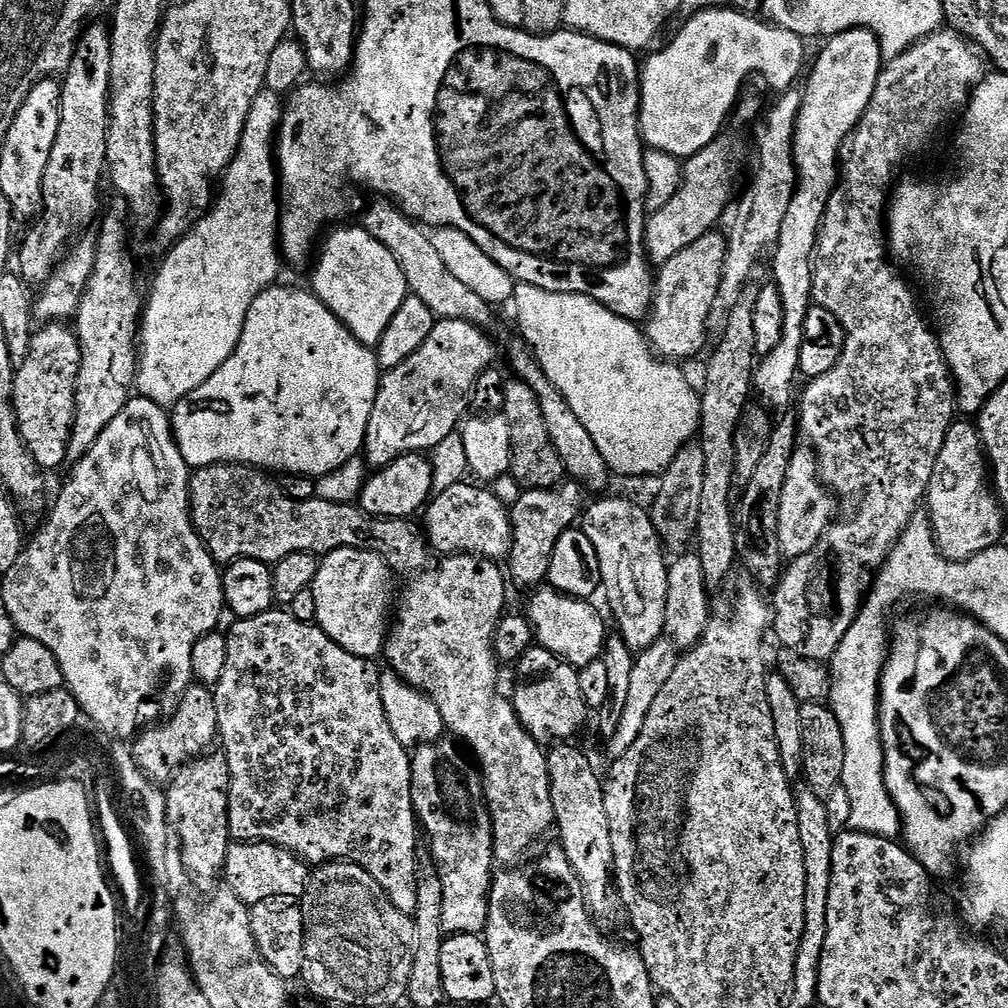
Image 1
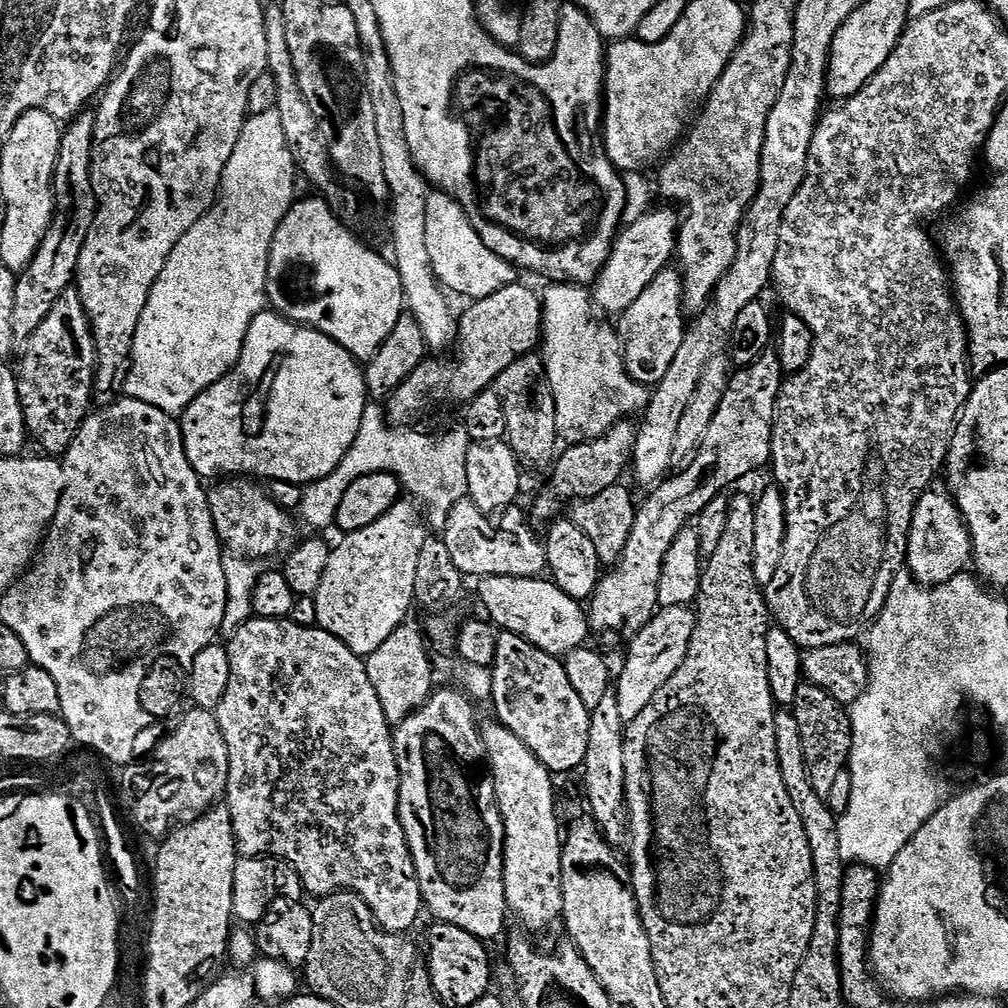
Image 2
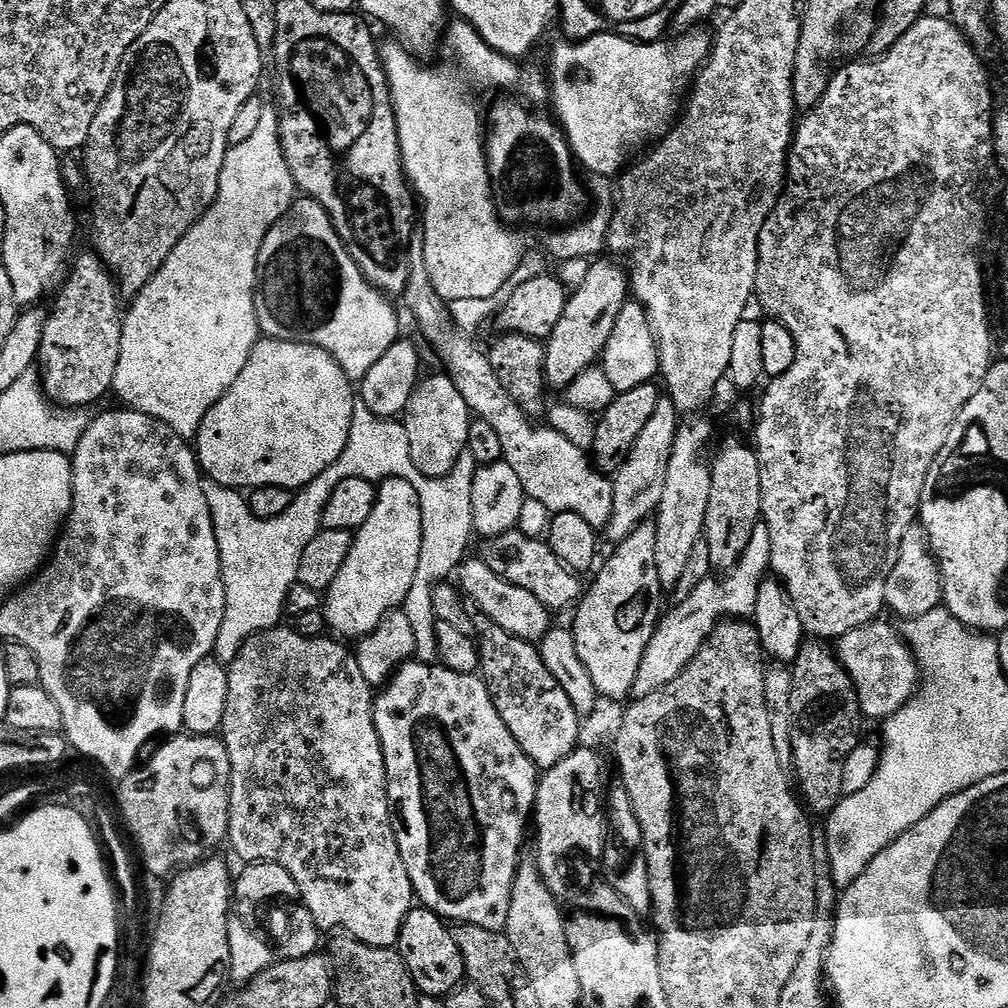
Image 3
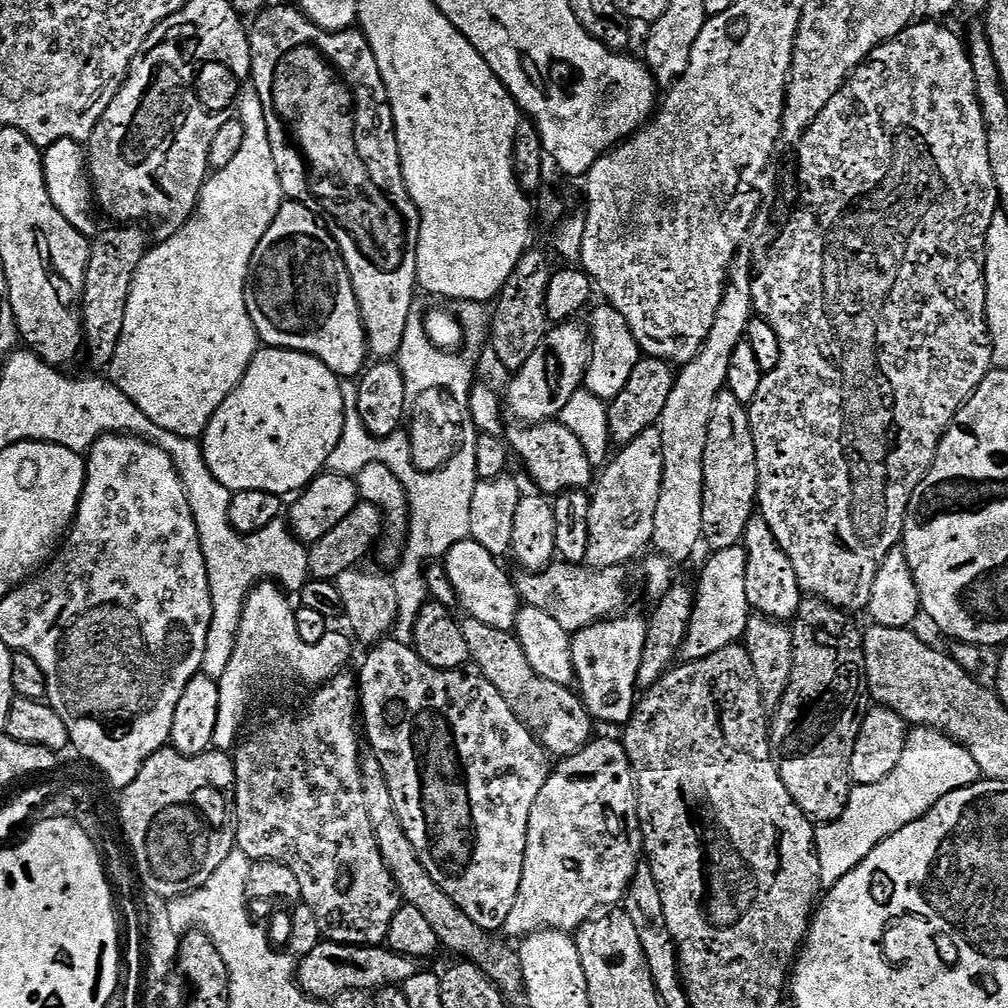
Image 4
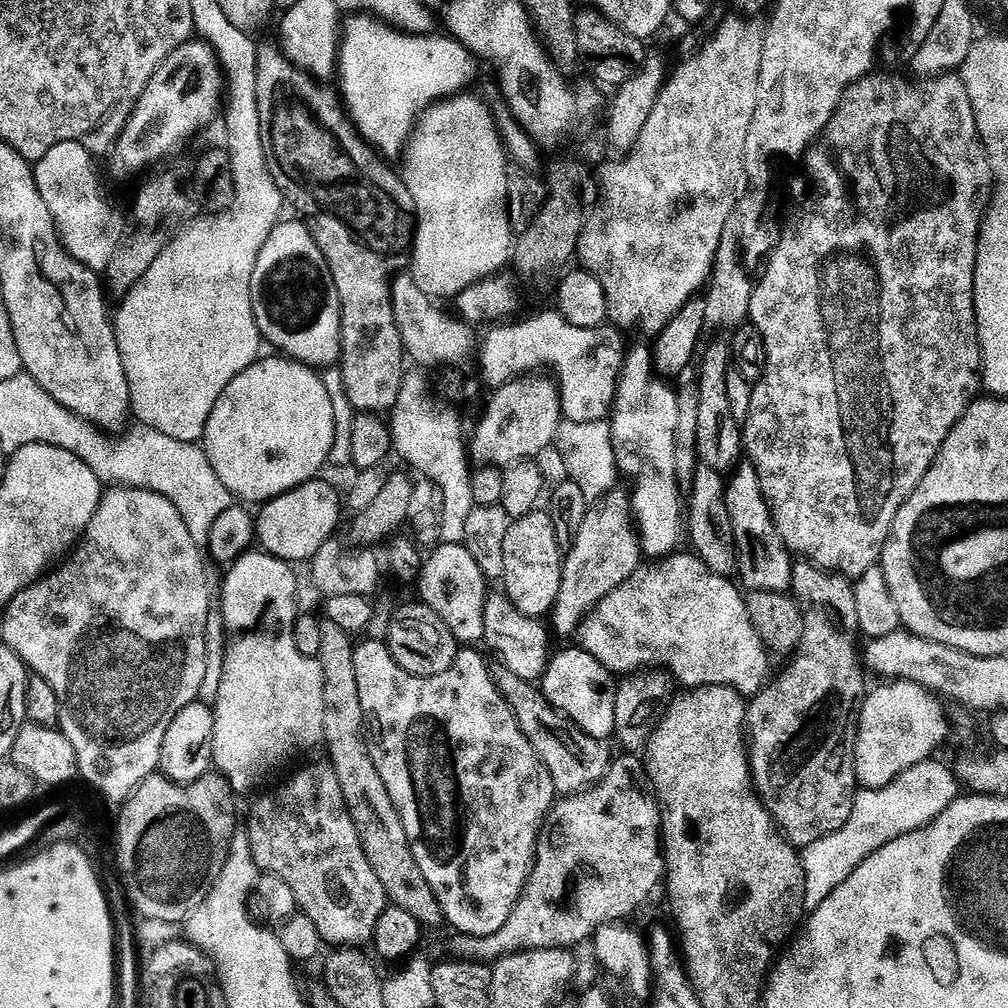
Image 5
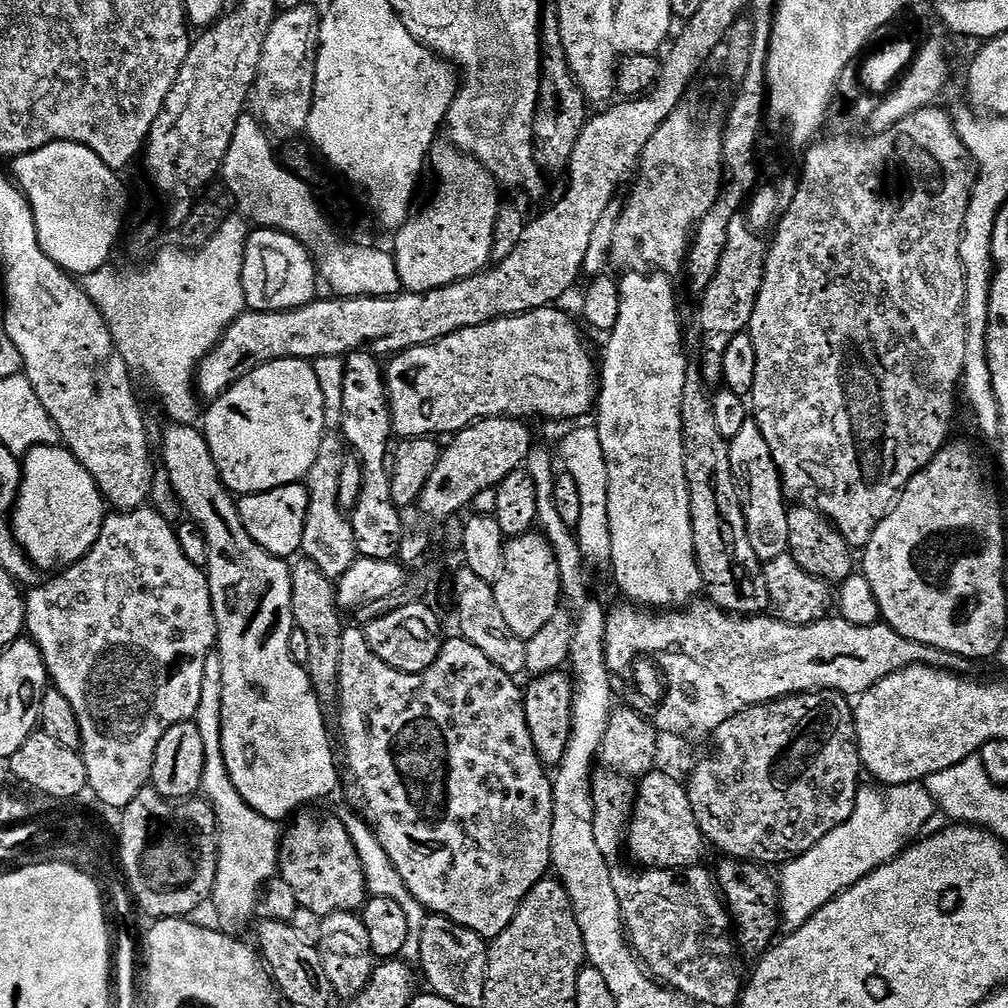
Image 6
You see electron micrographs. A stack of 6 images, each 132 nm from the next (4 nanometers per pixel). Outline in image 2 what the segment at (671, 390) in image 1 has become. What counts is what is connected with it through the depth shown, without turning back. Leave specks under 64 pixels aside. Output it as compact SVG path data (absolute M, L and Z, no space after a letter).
M555 283L546 287L541 293L543 326L540 350L555 398L556 433L567 445L584 444L601 437L618 421L633 417L634 413L643 413L651 400L651 393L645 385L630 378L625 368L623 343L613 327L611 329L594 318L591 293L583 285L576 284Z

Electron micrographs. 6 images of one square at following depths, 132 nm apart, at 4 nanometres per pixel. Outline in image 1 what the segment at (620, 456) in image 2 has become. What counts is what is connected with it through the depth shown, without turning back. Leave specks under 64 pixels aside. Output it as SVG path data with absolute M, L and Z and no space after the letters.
M561 482L555 488L530 488L521 493L510 504L512 548L506 557L506 576L520 588L535 590L548 579L550 558L554 558L558 538L581 519L586 507L586 492L575 482Z

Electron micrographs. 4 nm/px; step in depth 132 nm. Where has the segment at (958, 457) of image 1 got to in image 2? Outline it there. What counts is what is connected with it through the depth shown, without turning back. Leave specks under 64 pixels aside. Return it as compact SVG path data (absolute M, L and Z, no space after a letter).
M929 487L921 494L908 531L906 568L919 584L925 586L950 582L950 578L961 575L967 569L964 567L973 563L972 536L968 533L960 507L947 487L936 487Z

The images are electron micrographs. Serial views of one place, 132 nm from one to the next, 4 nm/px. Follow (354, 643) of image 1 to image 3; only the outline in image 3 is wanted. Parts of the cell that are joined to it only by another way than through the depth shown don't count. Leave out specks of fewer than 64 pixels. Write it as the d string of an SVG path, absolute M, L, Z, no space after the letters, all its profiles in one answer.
M402 478L381 481L367 520L355 531L350 553L324 594L322 611L337 635L361 640L375 631L385 615L403 605L421 557L421 522L421 500L414 486Z

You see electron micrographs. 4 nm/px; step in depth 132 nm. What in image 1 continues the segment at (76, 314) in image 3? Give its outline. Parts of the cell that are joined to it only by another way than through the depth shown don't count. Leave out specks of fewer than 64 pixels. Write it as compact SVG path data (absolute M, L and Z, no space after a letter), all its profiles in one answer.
M48 322L33 335L26 362L15 369L14 410L24 445L42 470L60 468L68 460L68 443L76 413L76 383L82 362L75 331L64 322Z

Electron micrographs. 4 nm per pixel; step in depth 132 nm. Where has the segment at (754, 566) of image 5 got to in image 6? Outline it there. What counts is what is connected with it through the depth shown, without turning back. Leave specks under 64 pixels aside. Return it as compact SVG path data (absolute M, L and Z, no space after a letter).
M749 418L737 437L729 441L731 470L737 484L744 491L744 513L746 514L747 534L753 543L754 552L761 563L785 555L789 546L789 507L785 503L784 486L777 470L770 446L758 429L755 419Z

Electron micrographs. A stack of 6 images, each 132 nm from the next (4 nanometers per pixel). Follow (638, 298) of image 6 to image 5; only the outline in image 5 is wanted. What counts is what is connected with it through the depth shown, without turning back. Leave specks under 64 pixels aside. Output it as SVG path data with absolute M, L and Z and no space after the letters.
M644 344L627 349L624 365L620 371L620 384L616 387L616 401L612 404L610 423L612 425L612 445L616 455L616 467L632 479L630 495L634 505L634 516L638 521L640 547L648 558L663 558L677 551L676 544L682 540L682 508L680 512L680 495L682 489L676 480L676 435L678 434L677 389L671 388L667 379L661 378L653 363L653 349Z

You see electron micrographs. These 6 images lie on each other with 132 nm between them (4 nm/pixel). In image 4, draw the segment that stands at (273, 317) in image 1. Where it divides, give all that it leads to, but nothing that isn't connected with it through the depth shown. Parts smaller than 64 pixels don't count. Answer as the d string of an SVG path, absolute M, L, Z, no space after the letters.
M261 347L250 362L242 382L218 406L214 418L202 437L206 466L235 494L242 491L268 491L281 498L291 492L300 494L325 471L338 438L342 438L344 403L340 389L341 377L332 373L318 358L285 348Z

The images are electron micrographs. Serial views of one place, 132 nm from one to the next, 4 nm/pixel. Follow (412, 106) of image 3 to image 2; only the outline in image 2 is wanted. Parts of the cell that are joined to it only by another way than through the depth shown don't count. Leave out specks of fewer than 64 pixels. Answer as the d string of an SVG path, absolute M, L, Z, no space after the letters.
M447 194L438 196L426 206L426 250L430 250L432 269L441 285L449 293L457 292L473 301L492 296L498 290L517 283L516 265L494 254L494 250L482 242L478 230L474 230L470 218L465 214L464 207Z

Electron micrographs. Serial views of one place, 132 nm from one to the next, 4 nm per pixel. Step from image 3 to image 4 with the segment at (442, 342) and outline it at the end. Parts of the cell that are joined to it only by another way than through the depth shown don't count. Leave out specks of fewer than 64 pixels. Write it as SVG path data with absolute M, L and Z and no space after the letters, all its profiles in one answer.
M549 422L515 427L507 429L507 446L514 453L515 459L517 456L524 463L529 478L541 488L537 488L541 493L567 494L587 489L587 484L593 483L594 469L590 458L586 458L582 442L578 442L578 438L574 438L574 434L570 434L570 430L566 430L564 424Z

